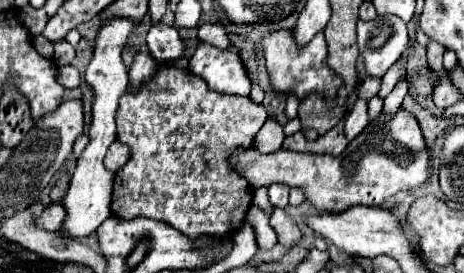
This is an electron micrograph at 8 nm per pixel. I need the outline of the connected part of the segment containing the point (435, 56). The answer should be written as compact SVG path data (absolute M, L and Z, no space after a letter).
M428 42L428 46L426 46L426 56L428 56L428 62L430 62L430 66L436 70L436 72L440 72L440 70L444 70L442 68L442 54L444 54L444 46L440 46L438 42Z

